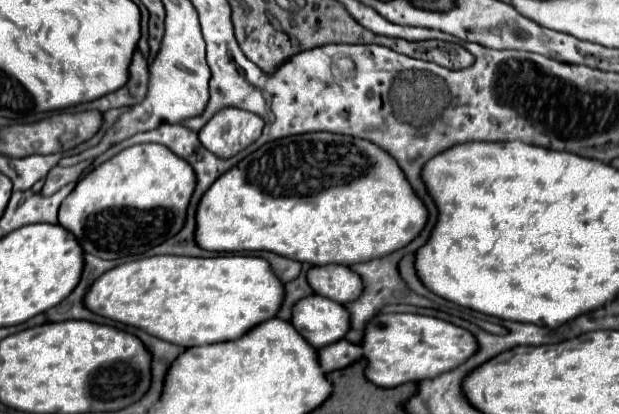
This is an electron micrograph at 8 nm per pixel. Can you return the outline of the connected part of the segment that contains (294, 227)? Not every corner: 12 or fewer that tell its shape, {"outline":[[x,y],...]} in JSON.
{"outline":[[371,141],[265,143],[201,197],[195,243],[353,265],[427,211]]}

